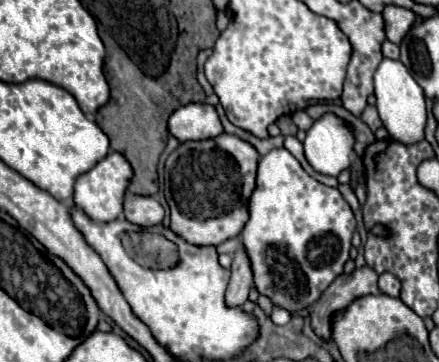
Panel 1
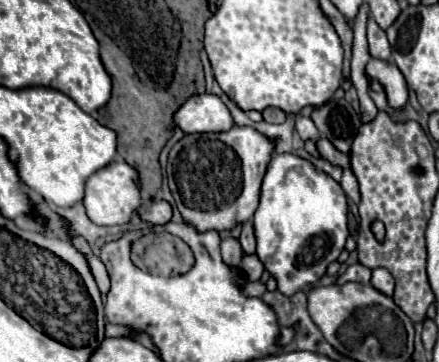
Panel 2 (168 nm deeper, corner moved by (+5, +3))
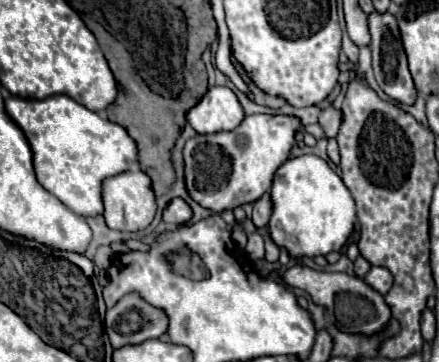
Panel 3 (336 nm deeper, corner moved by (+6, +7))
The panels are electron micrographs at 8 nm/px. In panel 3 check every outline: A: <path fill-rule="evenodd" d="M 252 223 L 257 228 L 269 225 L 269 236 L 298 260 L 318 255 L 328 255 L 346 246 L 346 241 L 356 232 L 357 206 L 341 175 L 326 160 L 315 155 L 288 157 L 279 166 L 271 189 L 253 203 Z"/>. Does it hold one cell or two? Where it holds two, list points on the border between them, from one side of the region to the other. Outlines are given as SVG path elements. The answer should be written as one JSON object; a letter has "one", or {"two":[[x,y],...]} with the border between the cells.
{"A":{"two":[[269,190],[270,202],[272,204],[268,220],[269,224]]}}

